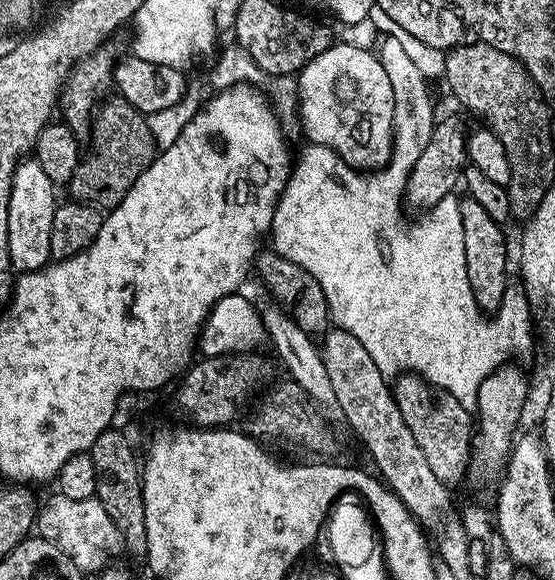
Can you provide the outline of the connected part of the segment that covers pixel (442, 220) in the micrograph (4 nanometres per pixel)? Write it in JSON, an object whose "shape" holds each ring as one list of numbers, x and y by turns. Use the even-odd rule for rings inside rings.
{"shape":[[388,38,381,44,380,50,378,49,378,57,382,68,386,68,386,76,390,76,392,101,396,103,390,127,392,155,388,158,388,163,380,167,379,170,364,173,349,166,329,146,305,145,306,148,301,152,300,158,298,154,295,159,292,177,288,179,286,188,281,192,280,199,276,205,276,211,272,217,270,246,271,249,282,255,286,260,294,260,294,264,298,264,298,268,306,268,306,272,310,272,310,276,314,276,314,280,318,280,318,284,322,284,322,292,326,292,331,321,339,329,350,332,350,336,354,336,360,341,362,348,366,348,366,352,370,352,370,360,374,360,374,364,378,364,378,372,382,372,385,378,389,380,395,379,401,372,420,375,425,382,452,393,457,397,460,404,467,408,472,408,476,405,476,397,482,388,482,380,486,380,486,376,490,376,498,367,504,365,500,358,503,358,507,363,508,360,504,354,512,354,512,350,520,350,520,346,528,346,528,327,534,324,532,306,528,303,527,296,516,287,516,284,509,284,502,296,502,304,491,316,485,316,478,308,478,304,474,300,474,292,470,292,470,280,466,280,466,252,462,252,462,212,460,211,459,197,449,196,438,200,436,206,432,207,423,216,417,217,420,219,412,227,408,227,404,223,404,214,400,211,400,202,402,206,406,198,410,172,414,168,418,156,422,156,422,148,426,148,426,144,430,140,434,117,432,118,432,102,428,99,428,82,424,79,424,74,420,71,419,64,412,59,411,52,404,47,405,39,400,38]]}

